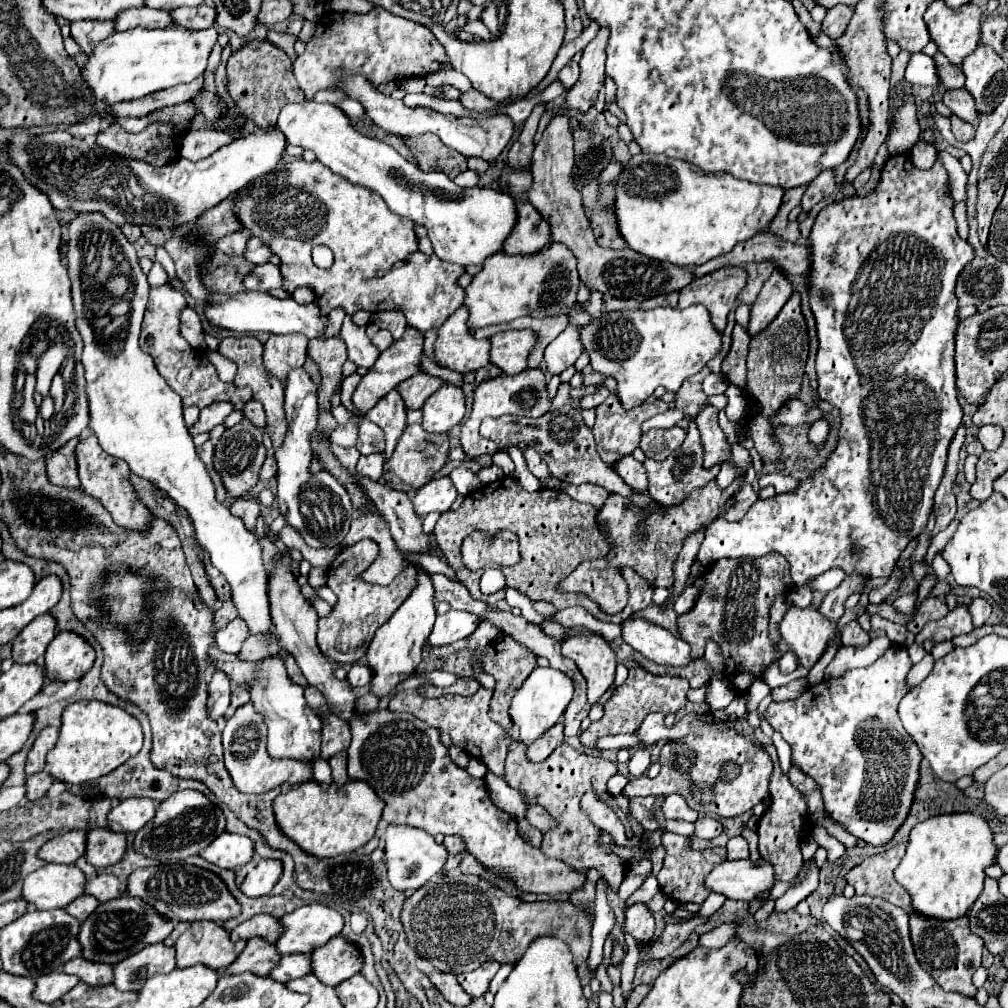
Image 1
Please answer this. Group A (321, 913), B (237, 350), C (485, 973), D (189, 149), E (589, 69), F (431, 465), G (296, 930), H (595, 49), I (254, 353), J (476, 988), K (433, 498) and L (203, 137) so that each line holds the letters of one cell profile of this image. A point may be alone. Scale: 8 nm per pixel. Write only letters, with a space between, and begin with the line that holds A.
A G
B I
C J
D L
E H
F
K

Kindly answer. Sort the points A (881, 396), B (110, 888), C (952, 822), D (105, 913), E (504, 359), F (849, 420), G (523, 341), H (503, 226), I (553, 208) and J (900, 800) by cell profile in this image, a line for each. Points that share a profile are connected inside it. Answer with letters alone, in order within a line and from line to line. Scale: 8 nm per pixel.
A F
B
C
D
E G
H
I
J

